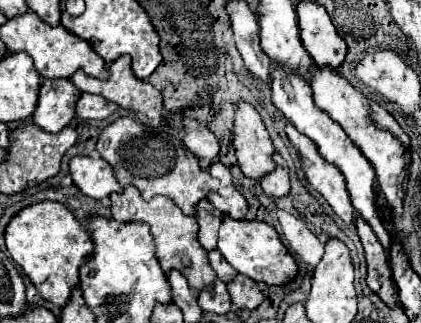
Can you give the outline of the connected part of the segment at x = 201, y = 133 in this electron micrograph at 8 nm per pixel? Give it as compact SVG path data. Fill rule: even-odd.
M183 119L183 143L199 161L215 161L219 153L217 137L197 119Z

